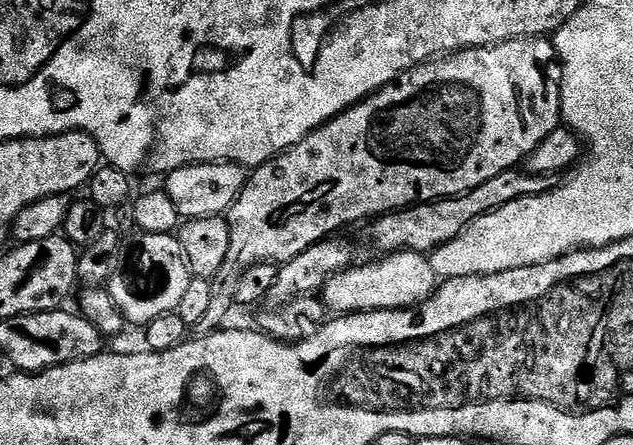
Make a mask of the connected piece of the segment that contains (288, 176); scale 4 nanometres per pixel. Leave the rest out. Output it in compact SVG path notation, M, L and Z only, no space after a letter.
M529 36L526 38L511 38L499 42L497 46L471 46L469 50L458 50L451 54L437 56L419 66L412 66L402 72L390 84L363 98L356 106L341 112L337 118L332 118L324 126L310 132L298 144L279 154L277 158L270 159L266 164L255 167L249 173L248 181L244 183L242 192L236 198L232 209L228 211L228 227L230 228L230 249L226 251L226 261L222 268L210 279L211 303L208 305L206 317L194 327L197 335L213 334L225 325L224 317L228 309L234 306L233 298L239 278L246 272L248 266L257 262L283 264L294 260L301 252L306 252L315 242L323 238L331 238L343 228L347 222L360 222L363 218L375 220L382 214L391 214L393 210L403 210L405 206L414 206L422 202L435 202L437 198L453 198L464 194L467 190L478 188L478 184L486 184L486 180L498 176L498 172L519 167L527 159L528 154L546 140L546 136L561 125L560 117L560 83L555 77L548 75L548 69L553 69L557 61L555 45L547 37Z

